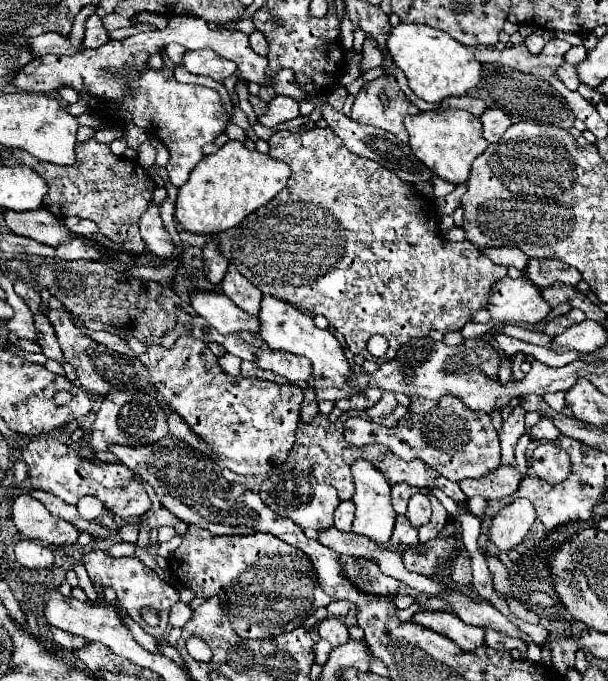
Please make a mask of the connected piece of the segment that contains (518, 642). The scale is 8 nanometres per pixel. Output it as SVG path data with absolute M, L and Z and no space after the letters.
M485 629L485 645L491 647L491 649L505 649L505 651L519 649L523 654L528 649L528 645L523 639L509 637L509 635L503 635L503 633L497 633L495 629Z

